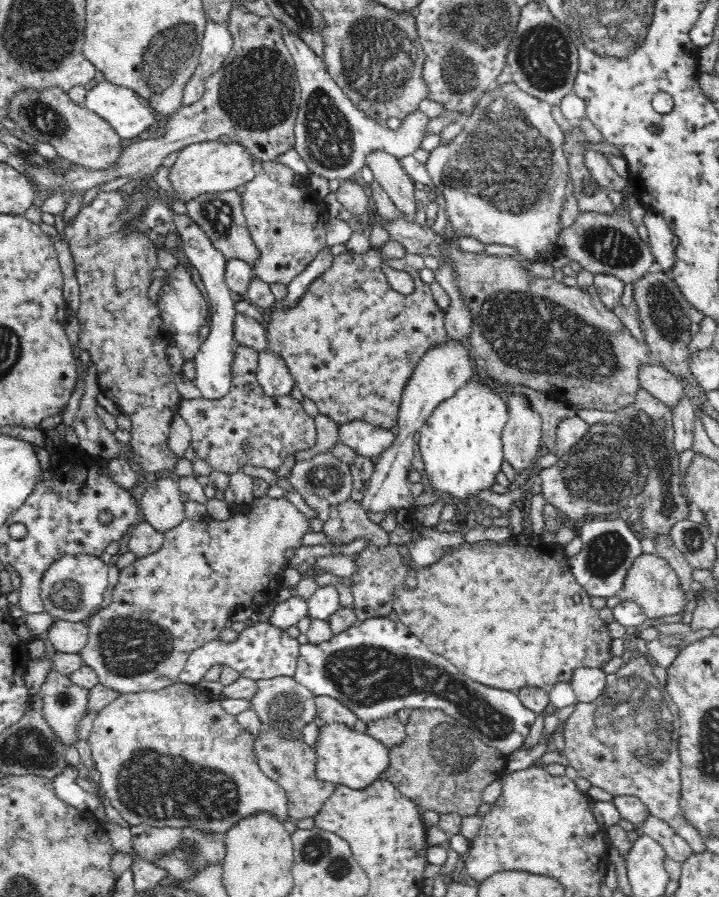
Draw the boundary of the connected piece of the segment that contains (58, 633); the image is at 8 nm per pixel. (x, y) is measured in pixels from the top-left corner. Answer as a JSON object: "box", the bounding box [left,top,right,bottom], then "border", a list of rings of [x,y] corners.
{"box":[48,620,87,654],"border":[[[56,620],[49,628],[48,642],[56,652],[62,654],[79,654],[87,643],[86,621],[68,622],[66,620]]]}

